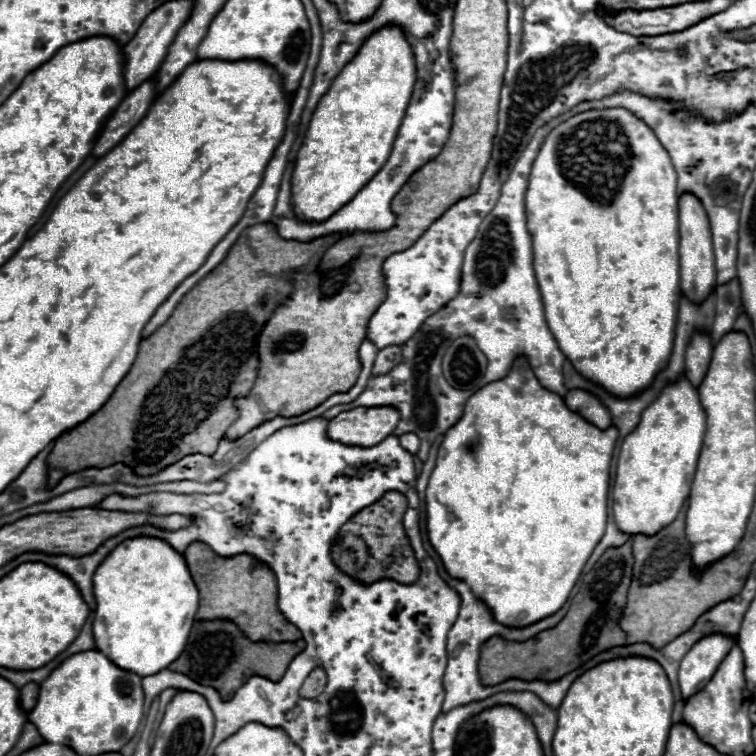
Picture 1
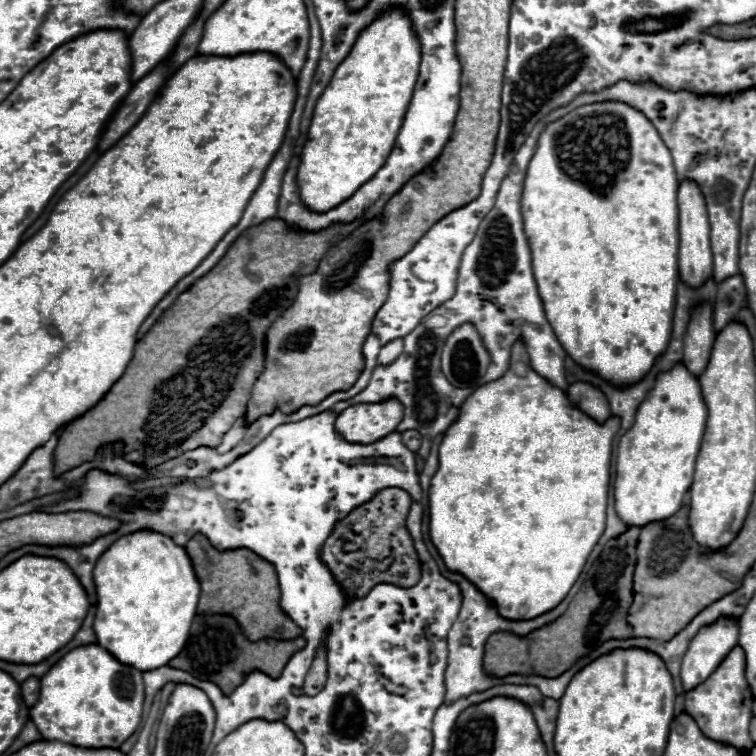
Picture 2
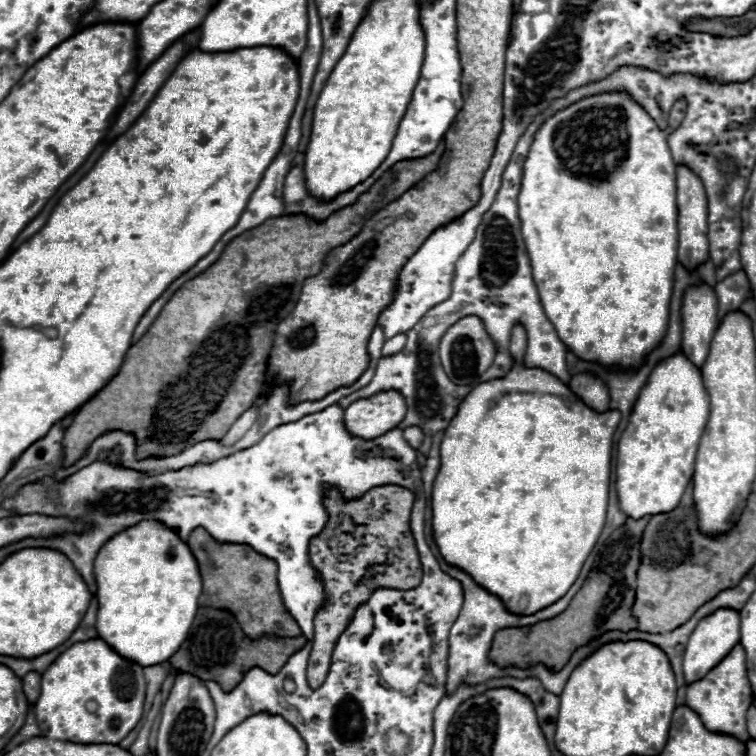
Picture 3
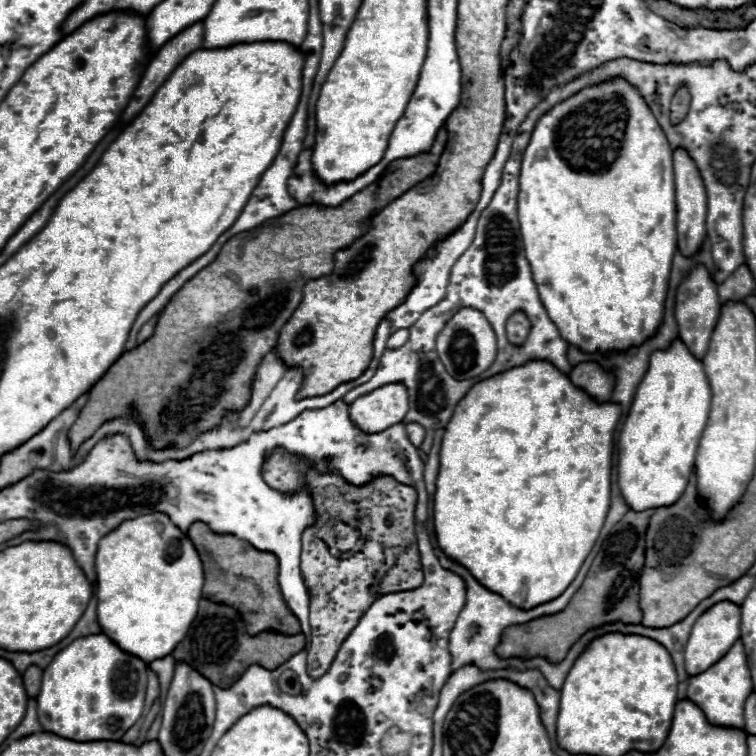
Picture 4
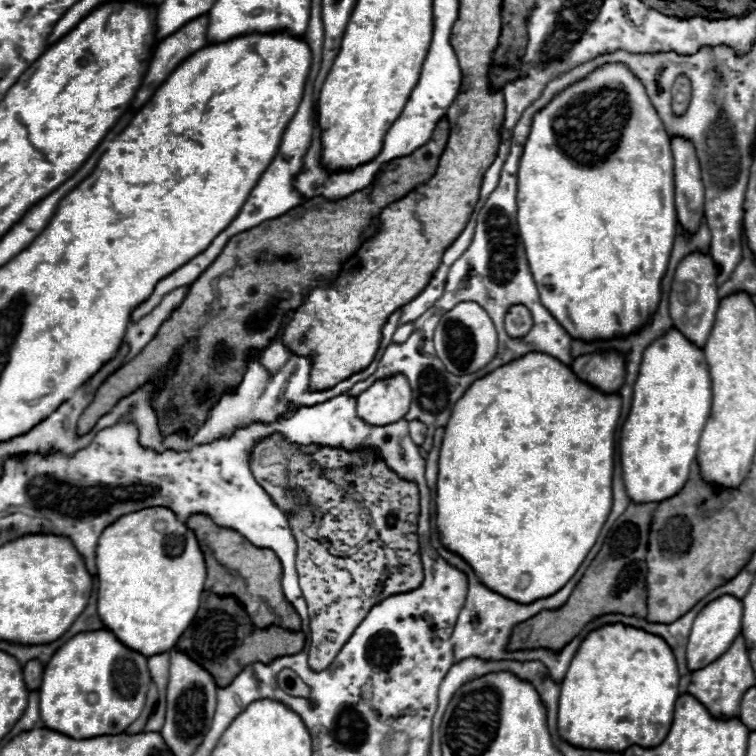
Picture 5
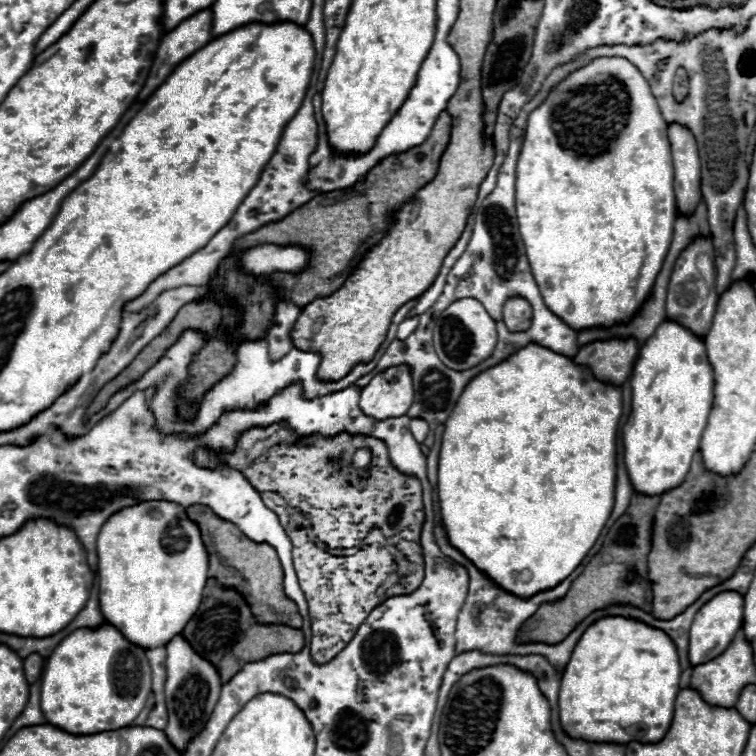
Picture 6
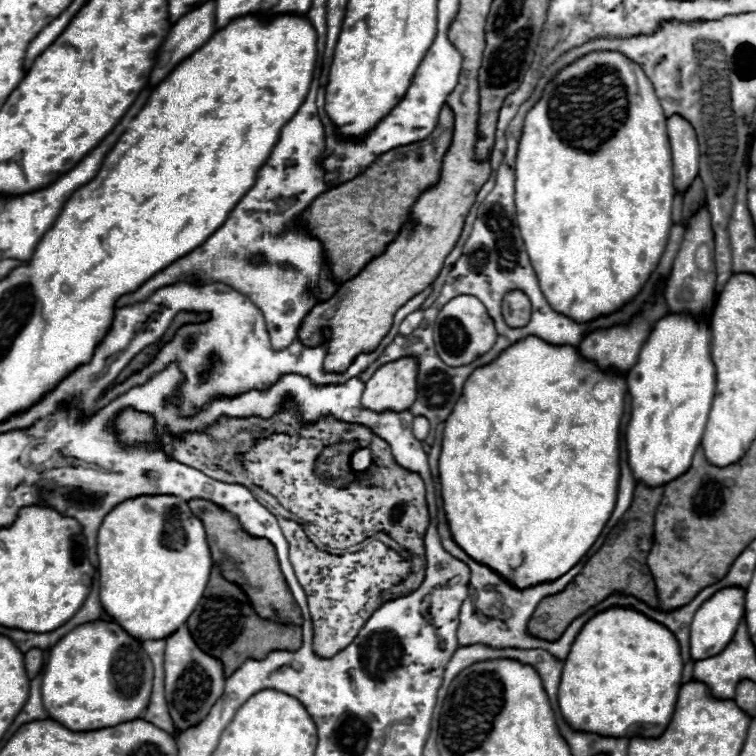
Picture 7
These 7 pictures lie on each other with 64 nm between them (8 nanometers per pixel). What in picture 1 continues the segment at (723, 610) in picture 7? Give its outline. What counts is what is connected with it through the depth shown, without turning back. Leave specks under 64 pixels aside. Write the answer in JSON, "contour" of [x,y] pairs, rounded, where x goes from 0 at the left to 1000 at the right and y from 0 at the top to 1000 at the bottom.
{"contour":[[[937,839],[926,844],[918,852],[918,857],[913,857],[910,868],[905,868],[899,876],[899,889],[897,889],[897,905],[905,926],[929,913],[931,905],[939,902],[952,876],[960,870],[960,865],[971,852],[974,847],[966,841]]]}

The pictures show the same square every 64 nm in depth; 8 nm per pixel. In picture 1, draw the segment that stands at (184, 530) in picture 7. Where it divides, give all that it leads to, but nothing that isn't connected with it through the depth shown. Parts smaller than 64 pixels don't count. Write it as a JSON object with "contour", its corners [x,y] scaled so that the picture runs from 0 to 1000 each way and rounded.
{"contour":[[[180,709],[159,717],[124,757],[124,788],[127,860],[148,870],[153,881],[169,884],[183,894],[196,894],[222,884],[222,878],[228,878],[238,862],[243,862],[243,852],[249,849],[249,839],[262,807],[262,778],[251,762],[243,735],[233,730],[220,714]]]}

